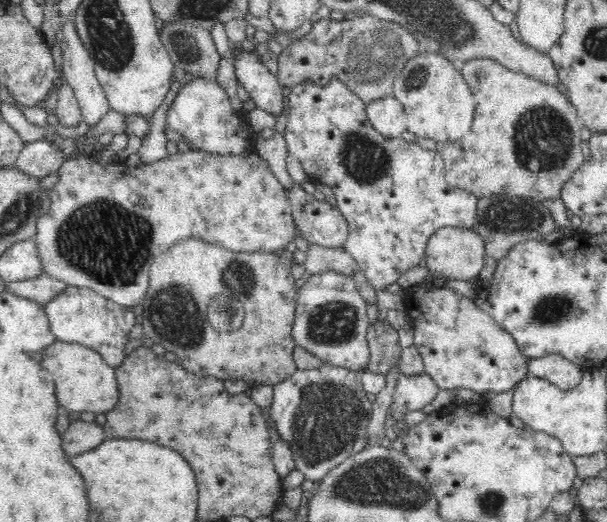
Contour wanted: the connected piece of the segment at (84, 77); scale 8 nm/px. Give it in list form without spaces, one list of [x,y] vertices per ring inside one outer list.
[[[69,16],[63,21],[62,25],[63,43],[61,47],[61,58],[63,58],[62,69],[64,72],[65,83],[72,88],[77,103],[81,108],[82,122],[85,122],[87,126],[95,126],[99,122],[100,118],[103,118],[107,112],[109,112],[110,105],[107,101],[104,91],[100,88],[100,82],[96,78],[94,73],[94,64],[92,64],[92,58],[88,56],[87,49],[84,48],[84,44],[81,43],[79,35],[76,34],[75,20],[72,16]]]

